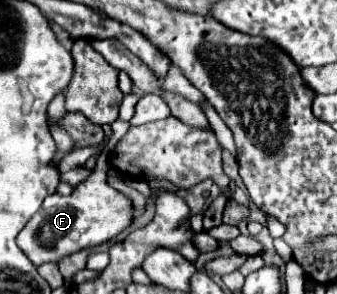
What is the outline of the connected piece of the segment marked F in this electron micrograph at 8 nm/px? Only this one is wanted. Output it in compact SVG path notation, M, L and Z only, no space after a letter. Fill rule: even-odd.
M116 120L111 126L113 134L98 157L92 175L86 181L74 185L74 191L70 195L48 195L42 203L42 209L18 233L18 247L32 259L34 265L42 265L46 261L60 261L62 257L72 255L80 249L108 243L132 225L134 205L130 197L112 189L107 183L110 153L129 127L129 122Z

